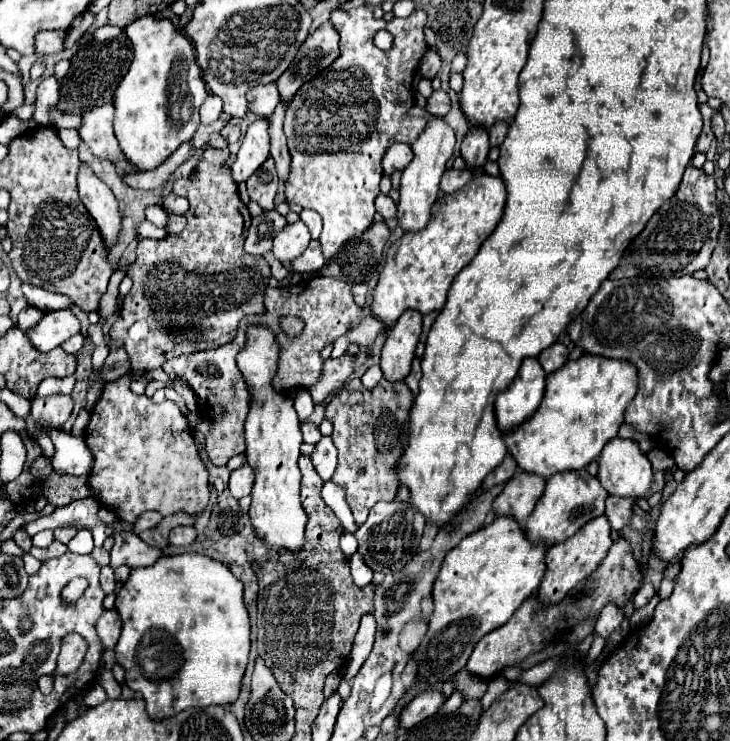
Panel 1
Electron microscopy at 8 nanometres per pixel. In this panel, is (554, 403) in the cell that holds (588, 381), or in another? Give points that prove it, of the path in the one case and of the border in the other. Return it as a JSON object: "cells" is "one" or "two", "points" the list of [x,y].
{"cells":"one","points":[[571,395]]}

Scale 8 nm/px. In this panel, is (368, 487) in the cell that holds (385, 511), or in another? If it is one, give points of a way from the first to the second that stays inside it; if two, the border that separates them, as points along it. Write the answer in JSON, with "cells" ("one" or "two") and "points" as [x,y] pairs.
{"cells":"two","points":[[358,527],[362,526],[367,521],[371,508],[373,508],[373,506],[377,504],[377,502],[396,500]]}

